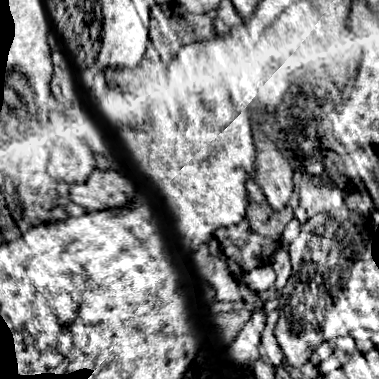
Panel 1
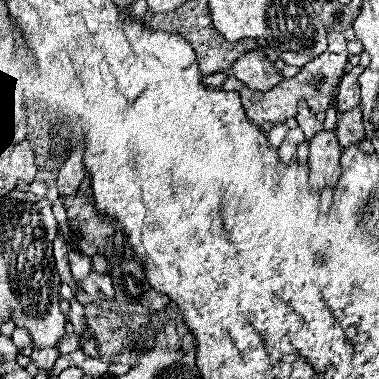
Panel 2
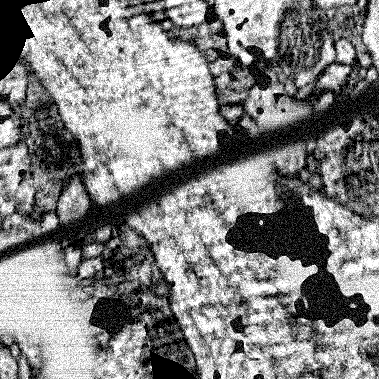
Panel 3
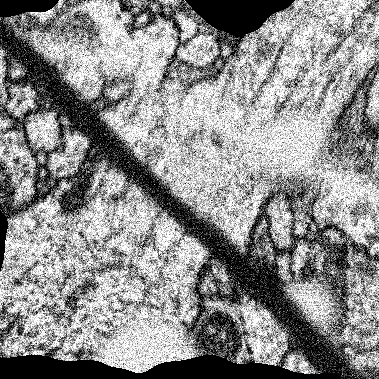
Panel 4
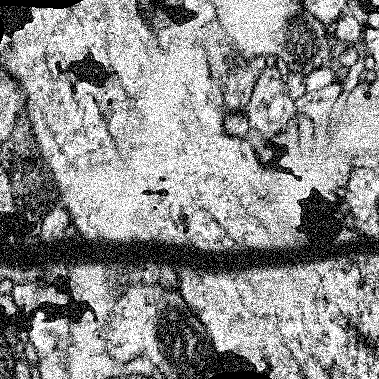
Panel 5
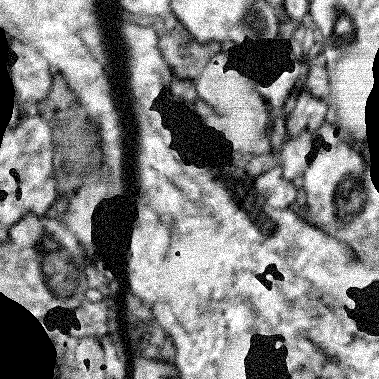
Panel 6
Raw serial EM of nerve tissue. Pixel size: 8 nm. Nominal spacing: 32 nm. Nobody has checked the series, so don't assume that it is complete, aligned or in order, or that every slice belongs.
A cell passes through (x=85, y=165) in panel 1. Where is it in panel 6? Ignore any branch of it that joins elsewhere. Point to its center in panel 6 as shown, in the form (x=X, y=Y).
(x=296, y=153)

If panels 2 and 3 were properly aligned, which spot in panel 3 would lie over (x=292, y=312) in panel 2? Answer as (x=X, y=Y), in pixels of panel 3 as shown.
(x=276, y=270)

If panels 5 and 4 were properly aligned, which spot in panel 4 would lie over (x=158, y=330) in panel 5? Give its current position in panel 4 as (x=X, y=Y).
(x=232, y=346)

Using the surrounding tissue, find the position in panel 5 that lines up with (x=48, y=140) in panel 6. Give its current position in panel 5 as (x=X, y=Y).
(x=7, y=187)

